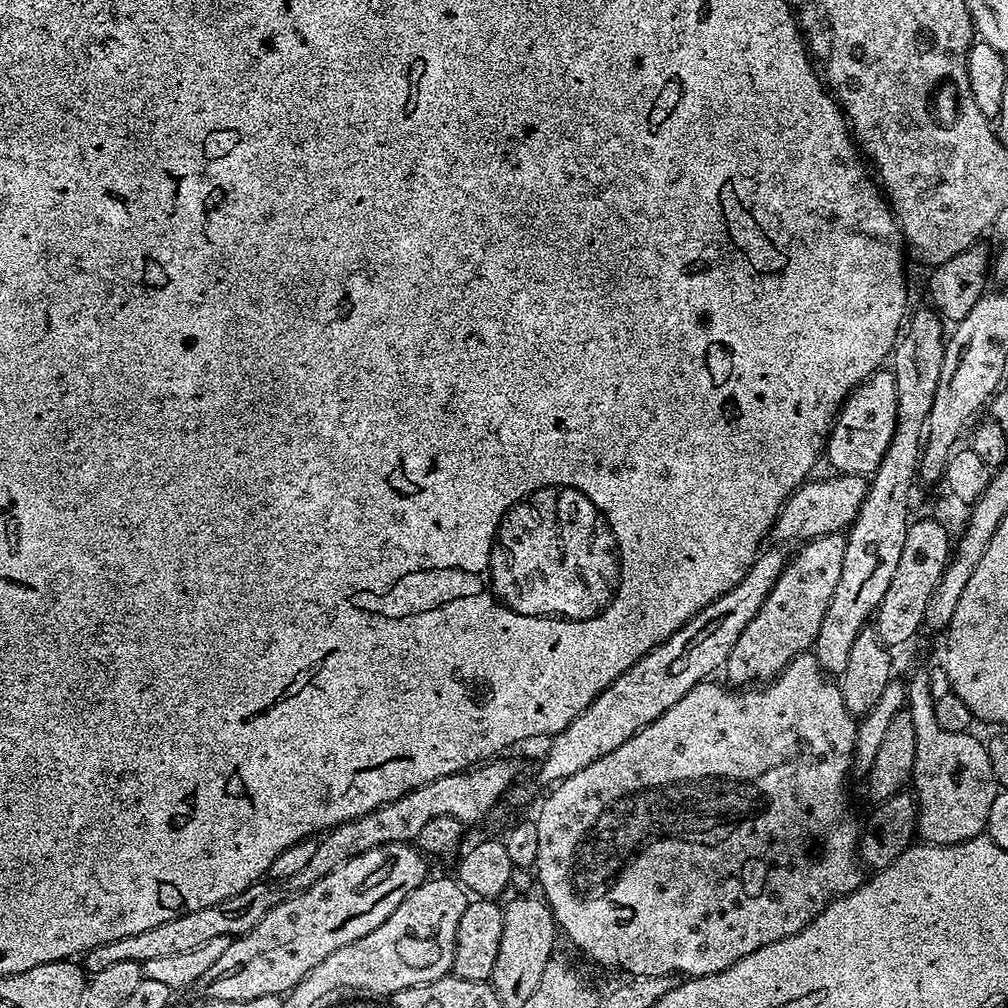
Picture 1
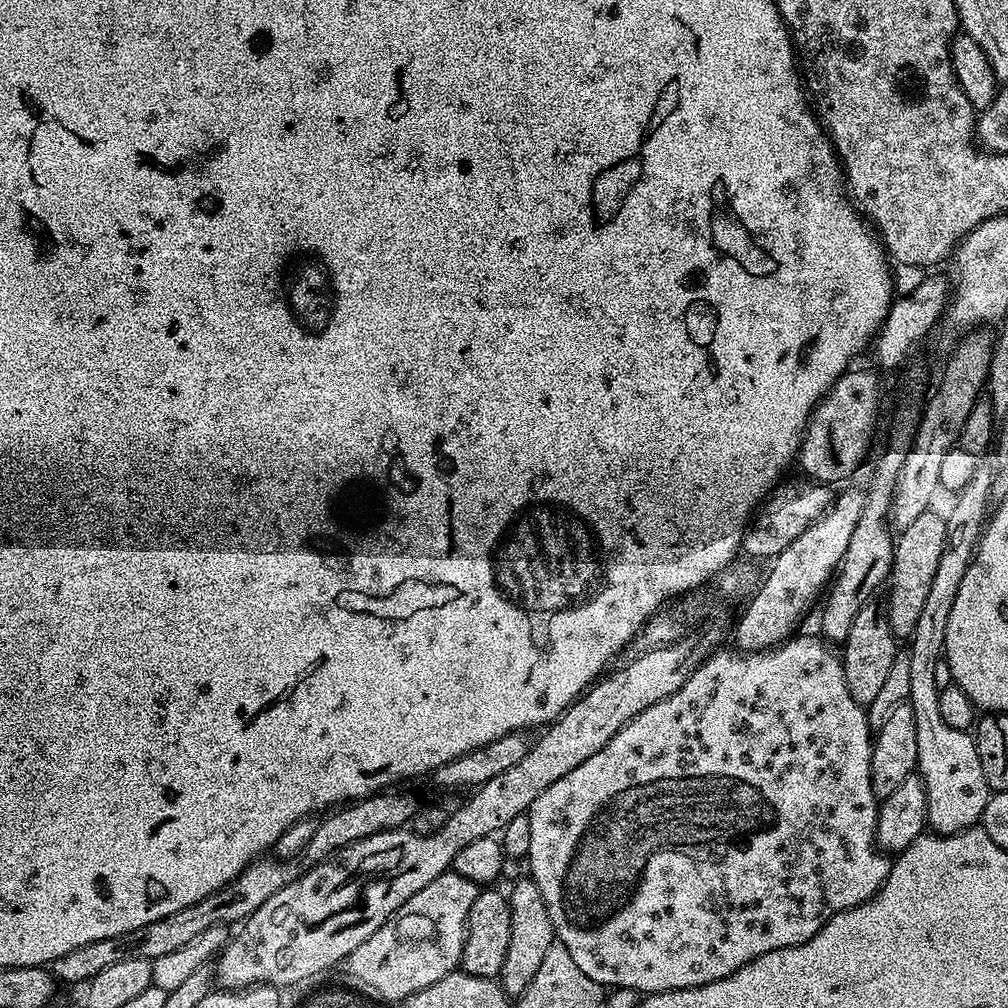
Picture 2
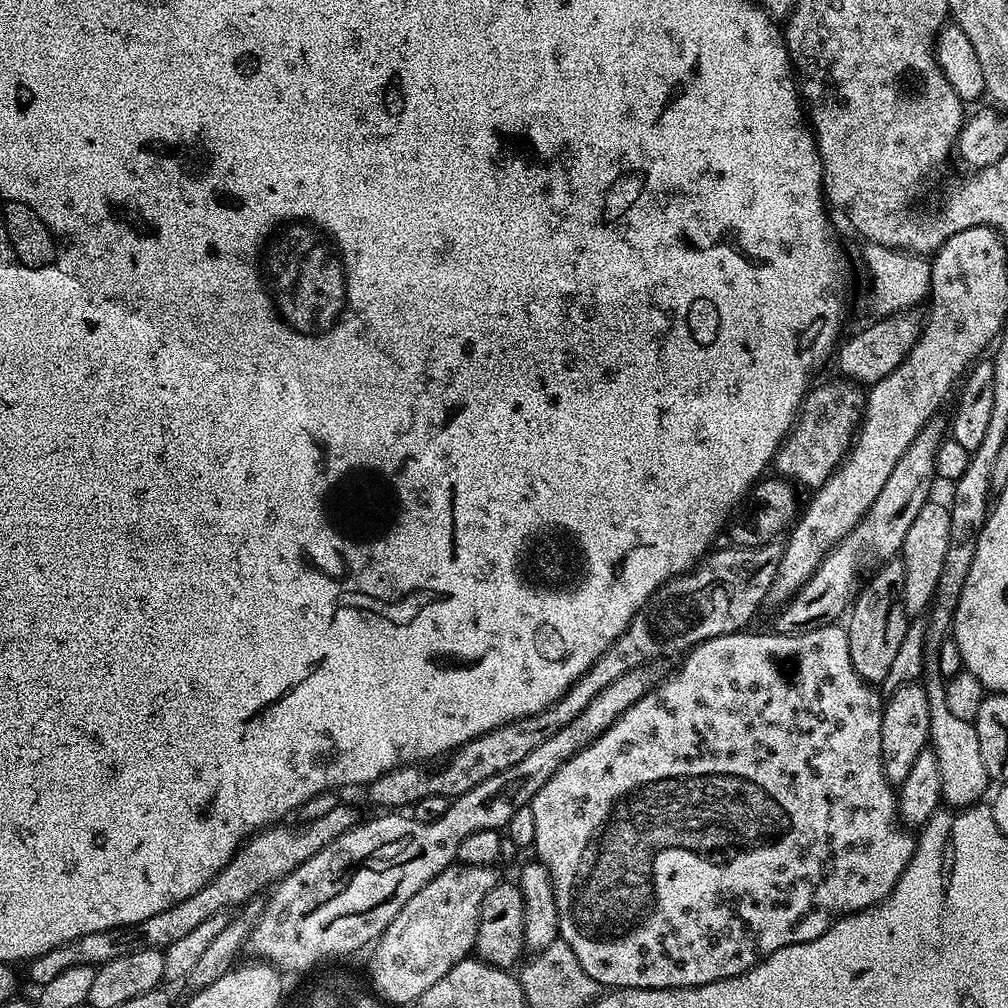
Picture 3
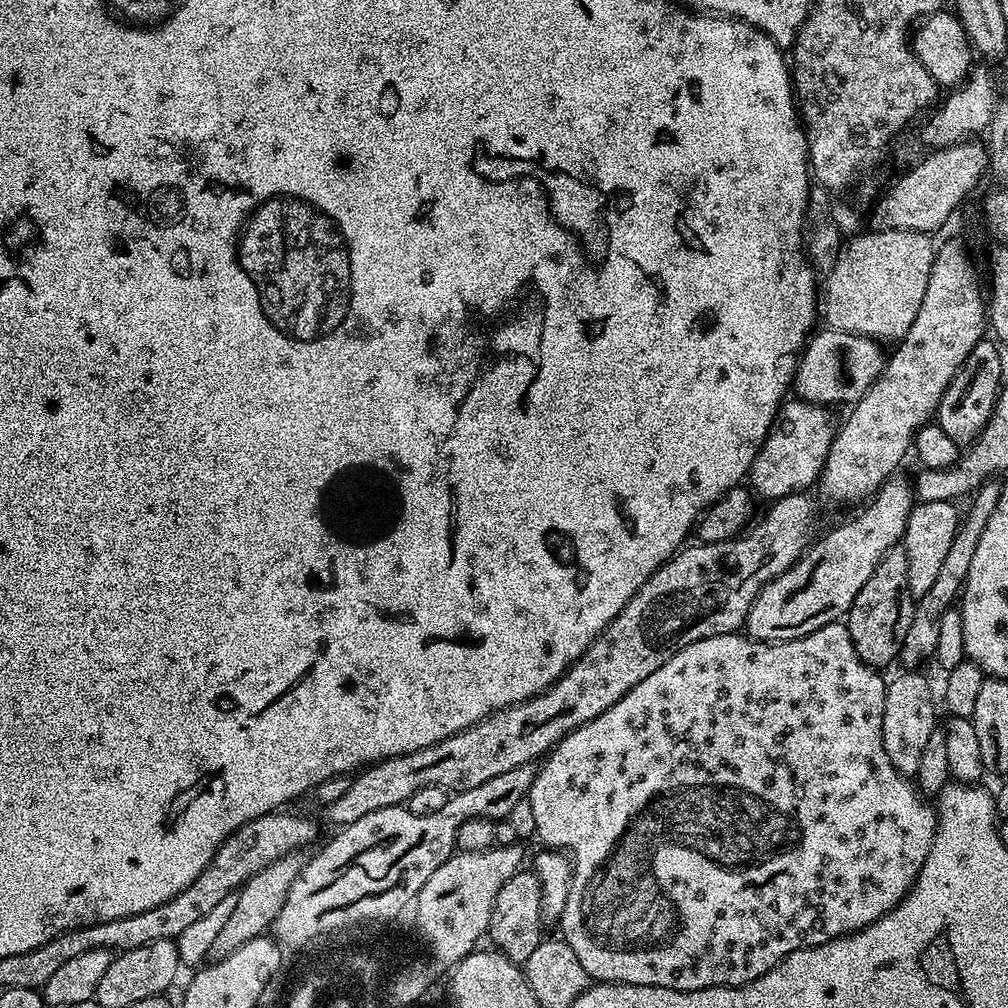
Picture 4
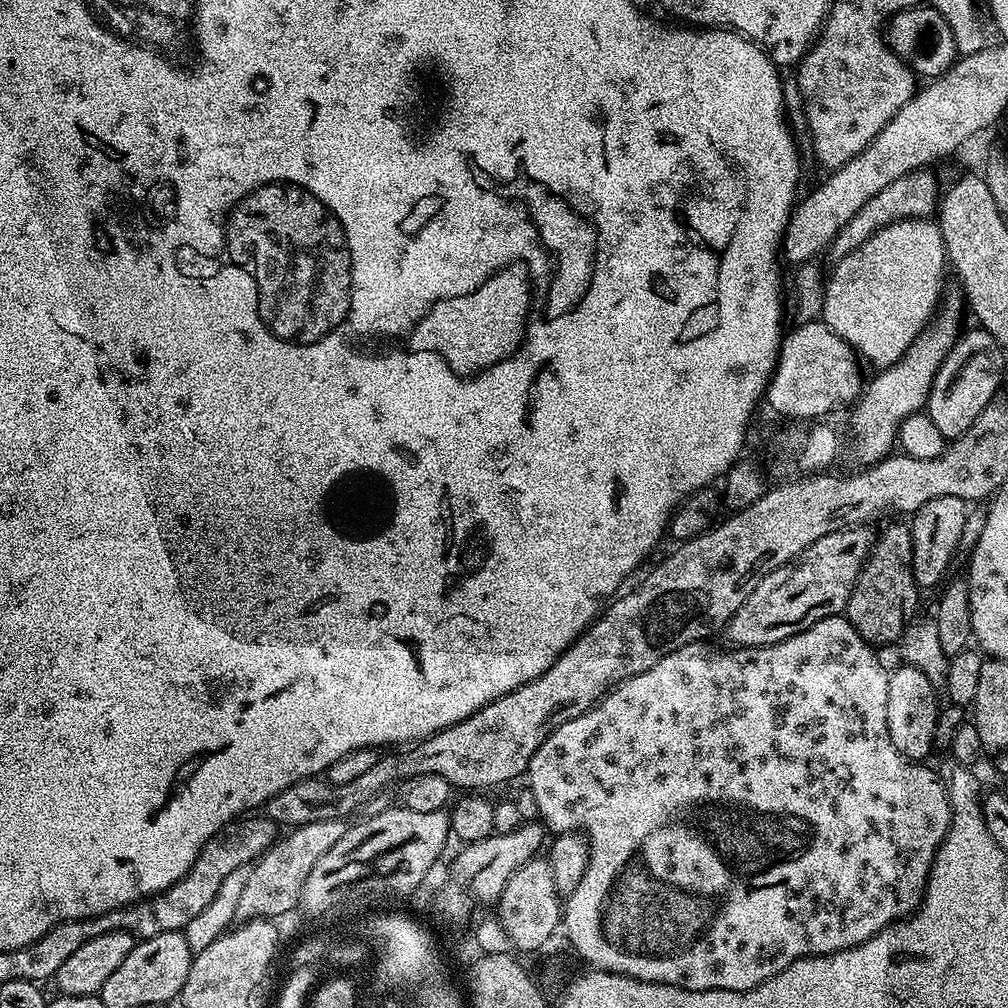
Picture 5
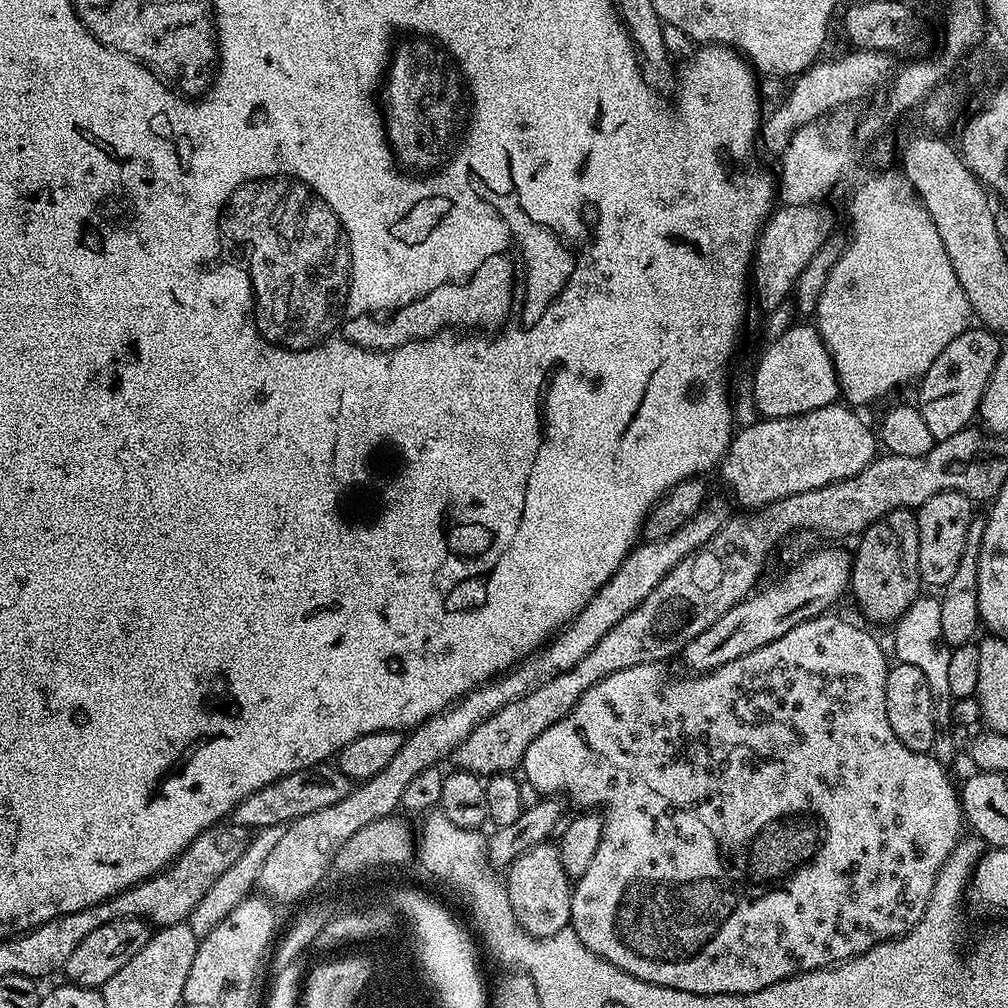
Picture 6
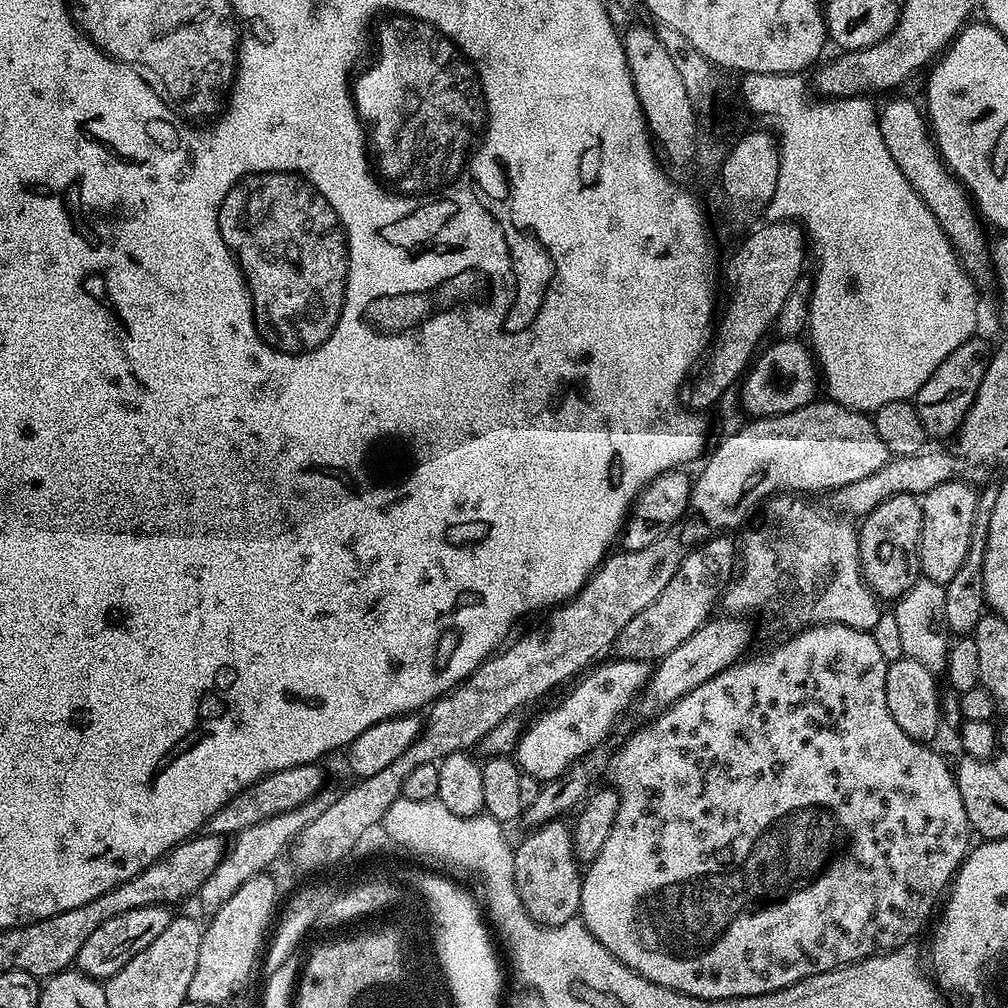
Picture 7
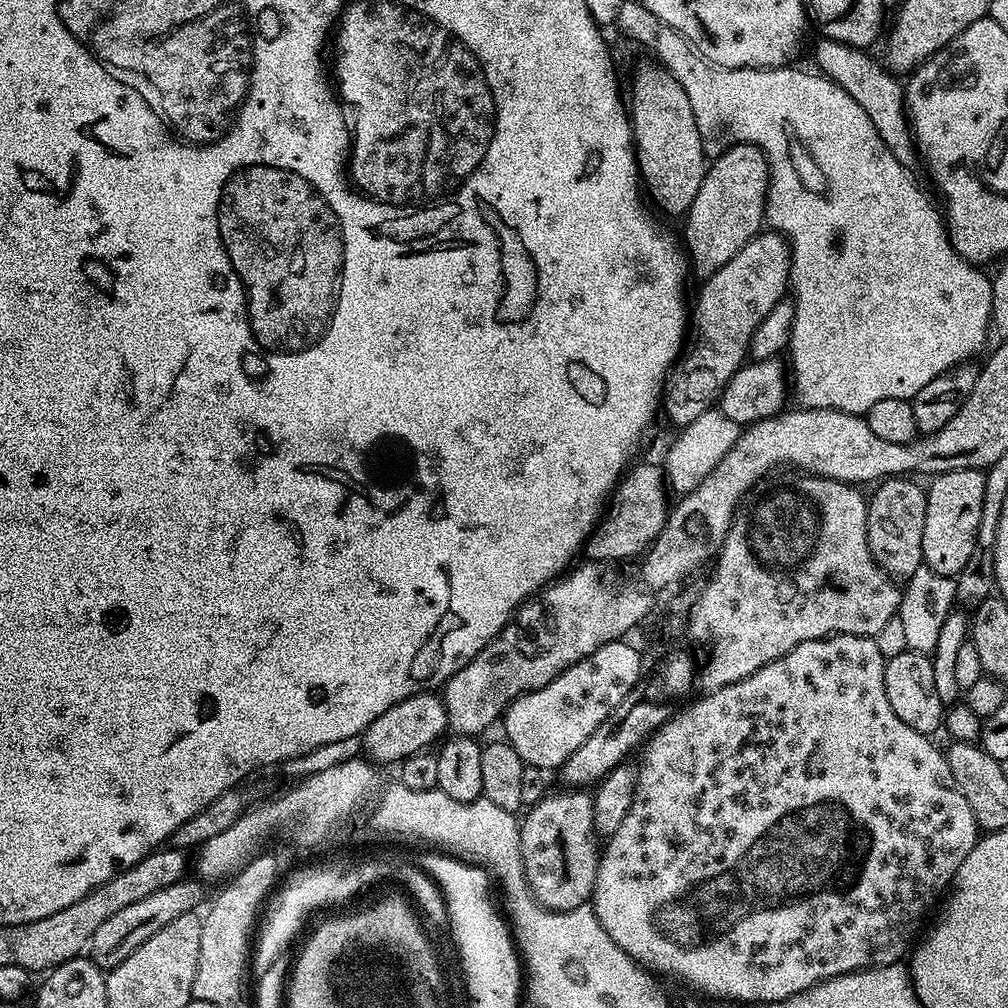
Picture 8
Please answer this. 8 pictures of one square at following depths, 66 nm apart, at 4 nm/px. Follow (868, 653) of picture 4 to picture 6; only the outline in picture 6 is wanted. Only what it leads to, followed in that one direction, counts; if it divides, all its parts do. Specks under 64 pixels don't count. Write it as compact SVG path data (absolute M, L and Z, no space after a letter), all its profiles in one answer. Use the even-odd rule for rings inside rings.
M899 508L890 510L882 518L878 518L859 533L860 545L854 548L852 557L852 579L850 581L850 596L856 599L858 607L864 611L864 616L868 620L873 620L876 624L888 624L898 621L906 610L916 601L916 597L921 595L922 581L918 570L918 522L916 513L911 508Z

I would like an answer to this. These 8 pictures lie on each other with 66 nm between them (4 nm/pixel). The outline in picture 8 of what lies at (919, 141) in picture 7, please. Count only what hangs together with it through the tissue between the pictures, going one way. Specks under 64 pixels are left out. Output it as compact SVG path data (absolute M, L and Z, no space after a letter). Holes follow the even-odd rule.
M823 38L817 41L815 67L842 90L846 90L846 94L850 94L850 98L854 98L862 110L866 110L870 122L874 122L874 130L878 130L878 138L886 142L890 154L894 154L900 164L912 166L912 163L917 163L918 153L904 106L904 84L896 81L899 79L879 59L876 61L868 56L872 54L865 49Z

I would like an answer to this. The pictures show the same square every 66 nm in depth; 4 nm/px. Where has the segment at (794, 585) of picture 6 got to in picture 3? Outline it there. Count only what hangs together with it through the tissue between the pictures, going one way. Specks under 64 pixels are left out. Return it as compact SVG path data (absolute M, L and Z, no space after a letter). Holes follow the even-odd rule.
M933 418L926 426L922 426L914 442L910 442L906 454L898 458L890 478L886 478L886 486L882 486L878 498L874 498L870 510L861 518L858 526L854 526L854 530L850 530L846 538L838 541L824 555L824 561L816 567L812 577L783 605L780 611L784 612L776 616L775 631L781 634L807 632L809 628L839 621L849 611L864 568L871 569L877 562L893 559L903 549L906 534L914 523L914 518L918 518L922 508L929 504L931 496L928 495L932 492L932 483L937 483L938 480L936 455L945 439L946 424L940 418Z

